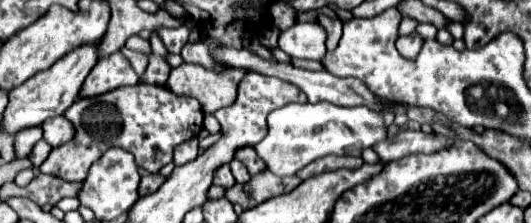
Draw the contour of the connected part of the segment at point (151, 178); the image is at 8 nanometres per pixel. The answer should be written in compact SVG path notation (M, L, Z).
M152 173L144 175L144 177L140 179L140 197L142 197L142 195L148 195L148 193L142 193L142 191L144 191L144 189L142 189L142 187L144 187L144 185L142 185L144 181L148 183L148 185L146 185L148 189L154 189L154 191L156 191L156 189L158 189L158 187L164 183L164 177L162 177L162 175L152 175Z

